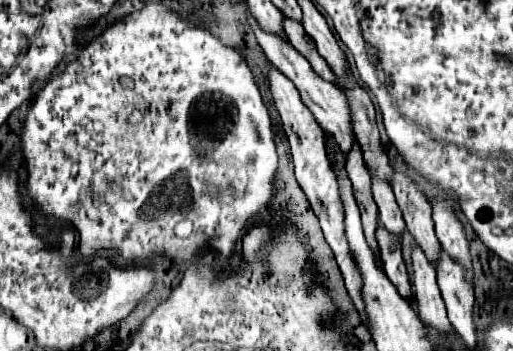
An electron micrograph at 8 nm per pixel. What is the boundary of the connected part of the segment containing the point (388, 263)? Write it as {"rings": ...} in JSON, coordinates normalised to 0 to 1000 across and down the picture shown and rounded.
{"rings":[[[749,644],[733,650],[733,684],[737,684],[741,741],[745,741],[749,775],[756,775],[760,798],[768,798],[776,832],[784,832],[784,843],[791,855],[799,855],[803,821],[799,821],[799,798],[795,798],[795,781],[791,781],[784,724],[780,724],[780,684],[768,667],[760,667]]]}

